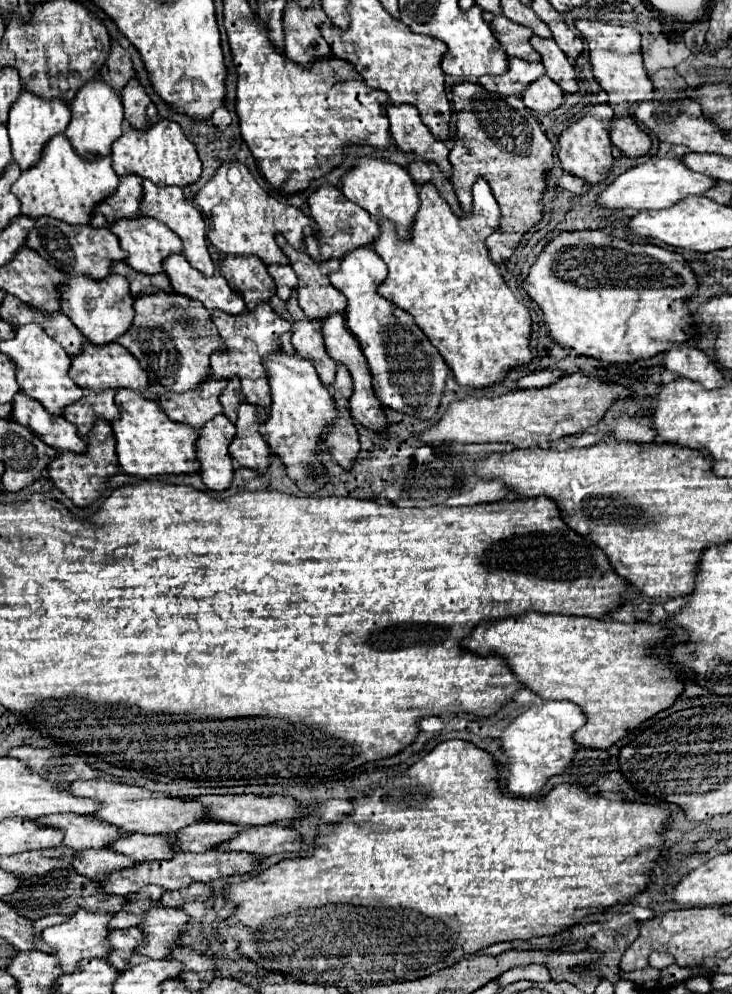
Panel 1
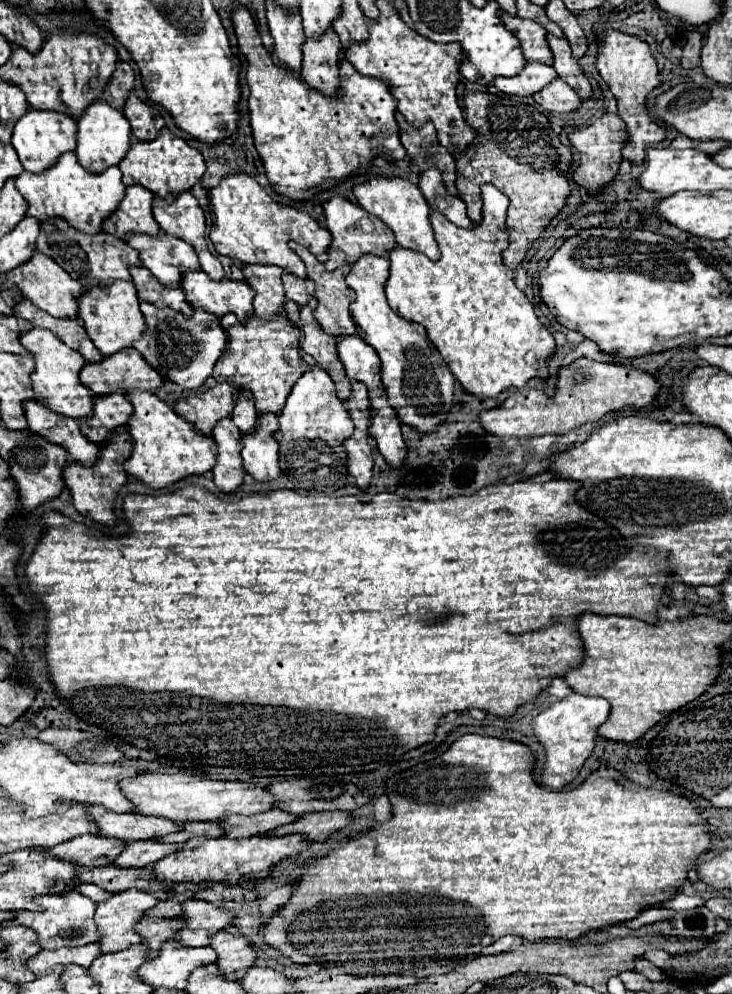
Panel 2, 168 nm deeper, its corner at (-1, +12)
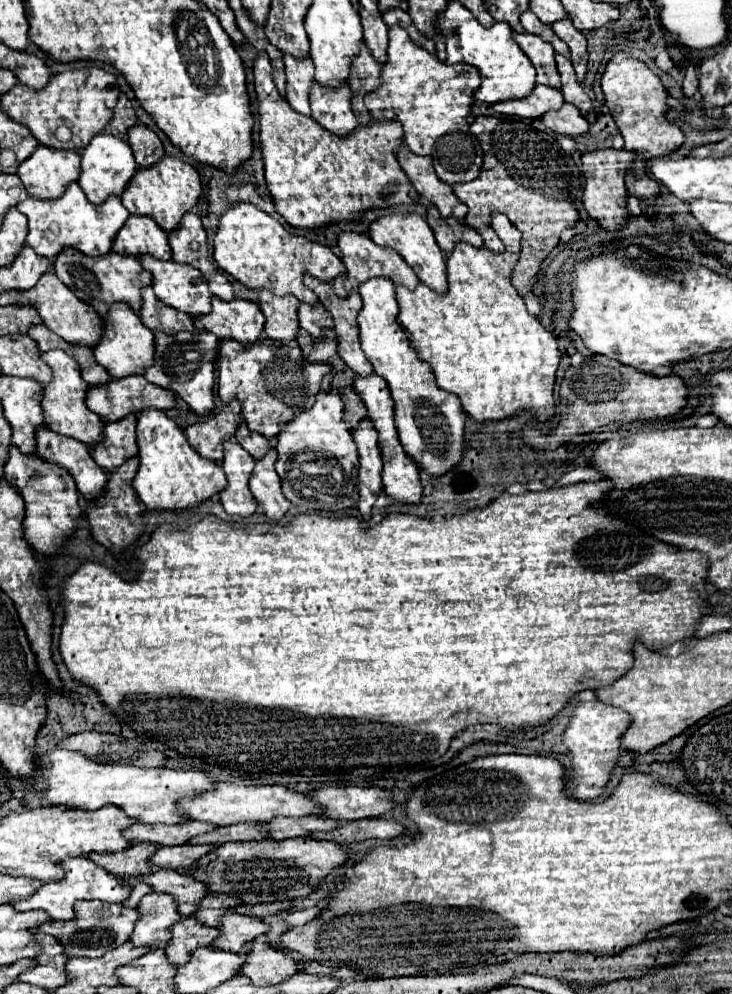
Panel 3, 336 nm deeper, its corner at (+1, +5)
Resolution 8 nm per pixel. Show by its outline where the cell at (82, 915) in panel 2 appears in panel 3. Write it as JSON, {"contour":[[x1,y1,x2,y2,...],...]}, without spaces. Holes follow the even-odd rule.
{"contour":[[78,902,76,918,68,922,46,922,44,932,62,942,68,956,82,958,100,958,108,950,114,950,130,940,136,920,140,918,138,908,128,908,124,904,110,902]]}

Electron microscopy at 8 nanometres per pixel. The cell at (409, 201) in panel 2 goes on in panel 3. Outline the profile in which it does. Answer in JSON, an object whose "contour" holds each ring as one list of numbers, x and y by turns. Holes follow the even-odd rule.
{"contour":[[400,214,382,216,370,226,370,238,372,238,374,244,378,244,382,248,396,250,406,260,406,264,416,272,420,282,426,284,430,290,434,290,438,294,446,294,446,290,448,290,446,260,444,260,444,254,438,248,434,234,432,234,430,226,424,218,420,218,420,216,400,216]]}

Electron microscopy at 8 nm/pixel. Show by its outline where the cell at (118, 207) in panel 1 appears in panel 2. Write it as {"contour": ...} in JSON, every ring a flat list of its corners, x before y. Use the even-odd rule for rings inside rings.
{"contour":[[134,183,126,187,124,199,120,201,118,209,104,219,102,229,124,239,128,231,132,233,156,233,160,231,156,219,152,219,152,191]]}

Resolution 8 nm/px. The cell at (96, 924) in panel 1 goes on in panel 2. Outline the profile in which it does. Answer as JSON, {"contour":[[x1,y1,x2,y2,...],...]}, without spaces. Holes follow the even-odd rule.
{"contour":[[128,889,122,893,114,893,106,901,96,903,96,929,100,933,98,945,100,953,120,951,124,947,140,943,140,935,132,931,136,919,150,907,154,907,158,899,150,897,144,891]]}

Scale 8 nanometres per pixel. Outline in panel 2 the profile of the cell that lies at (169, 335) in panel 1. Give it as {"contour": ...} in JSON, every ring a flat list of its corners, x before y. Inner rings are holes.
{"contour":[[140,301,140,311,144,313,146,319,146,329,142,333,142,337,138,341,132,343,132,347,136,351,140,351,140,355,164,377,170,379,174,383,178,383,182,389,198,389,204,385,204,381,212,375,212,369,216,365,216,361,220,359,220,355,226,351,226,335,222,331,222,327,218,325,218,317,204,311,202,307,196,307,192,317,186,317,182,311,170,309,170,307,156,307,150,301]]}

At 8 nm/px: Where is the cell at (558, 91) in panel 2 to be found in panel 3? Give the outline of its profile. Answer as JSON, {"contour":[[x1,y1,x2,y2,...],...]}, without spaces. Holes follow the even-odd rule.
{"contour":[[564,104,562,110,552,110,546,114,546,118,542,118,542,122,546,128,560,136,580,136,590,132,588,120,578,112,576,106,570,104]]}

